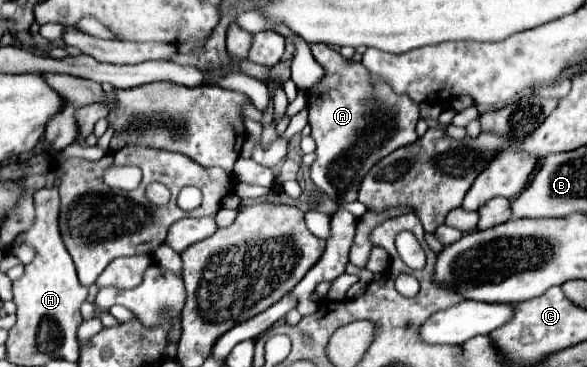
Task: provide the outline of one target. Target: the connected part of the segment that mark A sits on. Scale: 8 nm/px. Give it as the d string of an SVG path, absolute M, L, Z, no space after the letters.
M313 44L315 60L325 68L325 78L309 92L309 126L317 144L317 160L311 166L311 180L335 202L357 200L363 176L381 158L397 148L409 146L415 138L419 106L409 96L397 96L387 84L369 84L363 64L351 64L325 44Z

